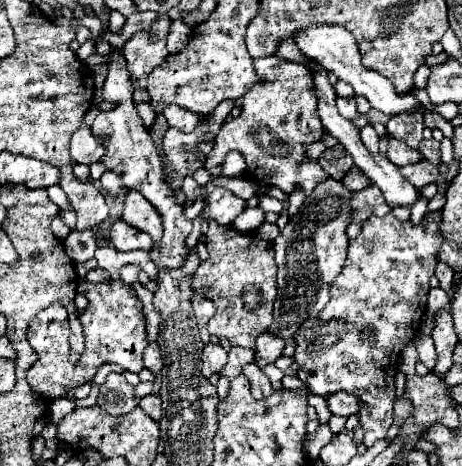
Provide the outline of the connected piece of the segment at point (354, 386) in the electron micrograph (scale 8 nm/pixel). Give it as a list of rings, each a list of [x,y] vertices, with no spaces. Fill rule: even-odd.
[[[440,210],[424,214],[420,224],[402,222],[394,214],[366,220],[358,238],[350,240],[346,264],[330,286],[330,302],[294,334],[298,378],[310,392],[328,396],[344,390],[360,396],[360,424],[364,426],[366,448],[386,438],[394,420],[394,376],[398,372],[400,352],[414,340],[426,312],[428,282],[434,276],[438,264],[436,252],[442,246],[438,224]],[[364,324],[376,328],[374,344],[360,336]]]

